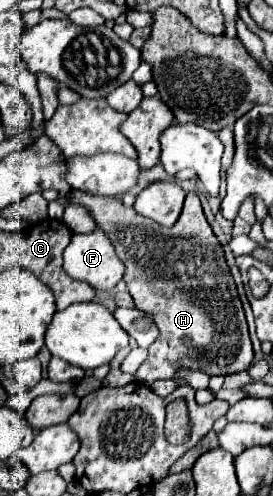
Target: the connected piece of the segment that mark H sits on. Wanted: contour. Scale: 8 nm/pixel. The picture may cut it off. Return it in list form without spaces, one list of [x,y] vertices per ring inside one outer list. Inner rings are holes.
[[[71,190],[69,194],[59,196],[59,200],[69,202],[69,204],[79,204],[93,216],[97,228],[101,228],[105,232],[105,236],[115,246],[117,256],[123,260],[123,264],[127,268],[123,280],[125,280],[127,290],[131,292],[131,296],[135,300],[135,306],[139,310],[147,312],[149,316],[153,316],[153,320],[159,328],[157,340],[149,346],[147,360],[135,372],[137,382],[141,382],[141,384],[147,382],[147,386],[151,386],[155,380],[171,378],[179,366],[185,366],[191,370],[201,370],[209,376],[213,376],[213,374],[225,376],[225,374],[247,370],[251,366],[253,348],[251,348],[251,340],[249,340],[249,332],[247,332],[243,306],[241,306],[241,300],[237,296],[237,288],[235,288],[235,282],[231,278],[231,272],[225,264],[223,248],[221,248],[219,240],[215,238],[211,226],[205,220],[199,196],[195,192],[187,194],[183,212],[171,228],[165,228],[165,226],[137,214],[133,208],[125,208],[121,204],[121,200],[117,200],[117,198],[93,196],[93,194],[85,194],[81,190]],[[173,238],[181,238],[183,242],[189,242],[181,254],[181,260],[175,264],[175,272],[173,272]],[[157,286],[167,286],[167,288],[157,292]],[[183,286],[199,286],[199,288],[195,288],[195,294],[193,294],[189,288],[183,288]]]

